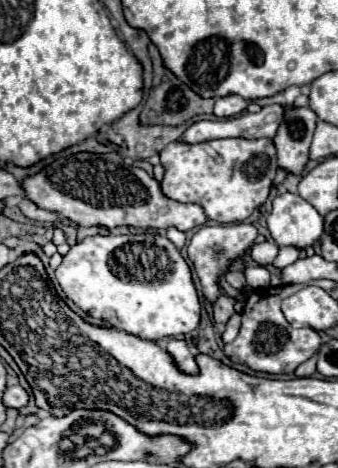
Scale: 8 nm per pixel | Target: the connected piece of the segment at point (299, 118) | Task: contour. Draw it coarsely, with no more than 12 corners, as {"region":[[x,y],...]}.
{"region":[[310,108],[284,114],[274,146],[278,166],[302,174],[318,116]]}

